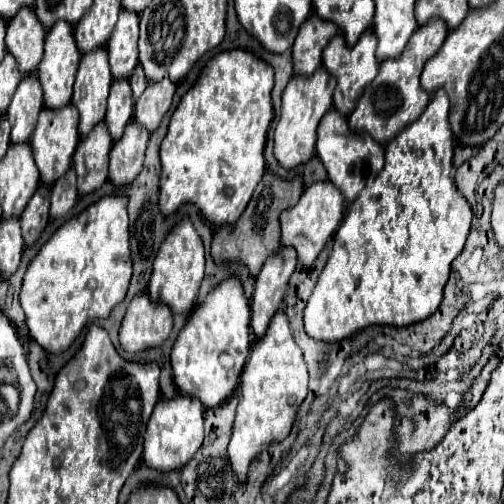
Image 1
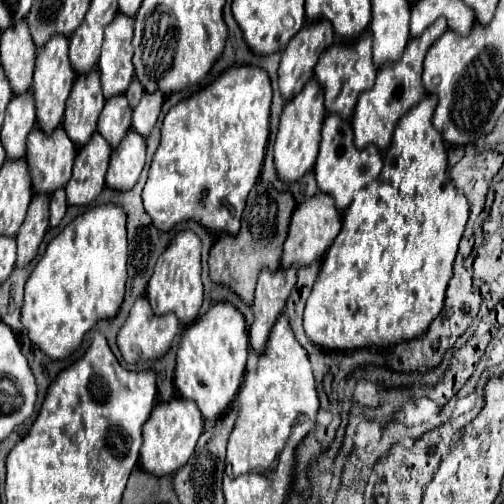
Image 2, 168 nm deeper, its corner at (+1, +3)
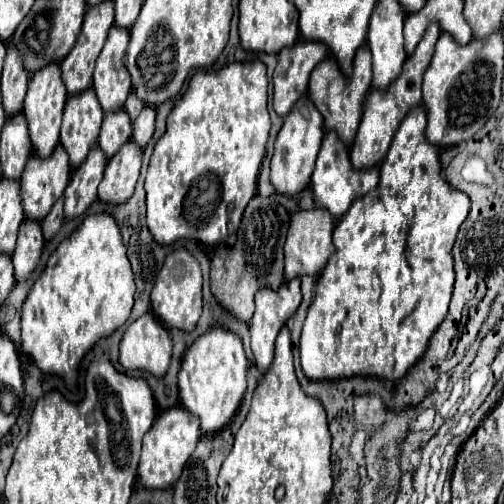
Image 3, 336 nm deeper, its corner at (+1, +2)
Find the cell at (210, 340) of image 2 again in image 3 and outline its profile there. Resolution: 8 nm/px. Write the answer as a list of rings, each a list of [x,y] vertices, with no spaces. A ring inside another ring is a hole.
[[[213,325],[209,331],[199,335],[195,343],[185,351],[179,371],[179,397],[189,413],[197,415],[203,433],[215,433],[229,425],[235,415],[243,393],[247,389],[247,357],[243,341],[233,331]]]

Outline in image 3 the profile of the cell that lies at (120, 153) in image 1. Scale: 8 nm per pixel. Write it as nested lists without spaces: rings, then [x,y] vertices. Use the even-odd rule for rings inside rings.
[[[127,141],[107,163],[105,177],[99,185],[99,199],[107,203],[125,203],[135,191],[141,161],[143,149],[135,141]]]

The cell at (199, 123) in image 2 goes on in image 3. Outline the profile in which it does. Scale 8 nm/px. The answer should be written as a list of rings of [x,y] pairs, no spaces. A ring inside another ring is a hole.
[[[263,61],[229,63],[217,73],[201,71],[191,77],[185,95],[167,117],[167,131],[155,145],[145,177],[147,227],[161,245],[169,245],[175,239],[195,239],[203,245],[235,241],[243,211],[257,193],[257,175],[271,129],[267,91],[267,67]]]

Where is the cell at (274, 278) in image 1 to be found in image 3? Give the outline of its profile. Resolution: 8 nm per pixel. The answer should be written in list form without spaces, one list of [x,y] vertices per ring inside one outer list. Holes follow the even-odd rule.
[[[299,277],[285,281],[279,289],[271,289],[271,287],[261,287],[255,293],[255,313],[253,319],[249,323],[251,327],[251,351],[255,355],[255,363],[257,369],[263,373],[265,367],[271,365],[273,361],[273,345],[275,345],[275,337],[279,333],[279,329],[285,325],[285,321],[297,311],[301,303],[301,291],[299,291]]]

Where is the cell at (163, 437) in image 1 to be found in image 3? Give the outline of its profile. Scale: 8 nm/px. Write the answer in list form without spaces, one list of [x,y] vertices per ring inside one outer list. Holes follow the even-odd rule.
[[[171,407],[163,411],[149,433],[145,433],[143,449],[141,449],[141,461],[139,461],[139,483],[147,489],[165,489],[171,487],[173,481],[181,475],[183,465],[191,457],[197,441],[201,439],[201,427],[197,417],[193,417],[183,407]]]

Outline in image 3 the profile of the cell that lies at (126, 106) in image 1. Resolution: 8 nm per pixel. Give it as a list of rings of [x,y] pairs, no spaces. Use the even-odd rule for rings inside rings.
[[[125,109],[109,111],[103,117],[103,127],[99,135],[99,145],[105,151],[107,159],[111,159],[125,141],[131,139],[131,119]]]

